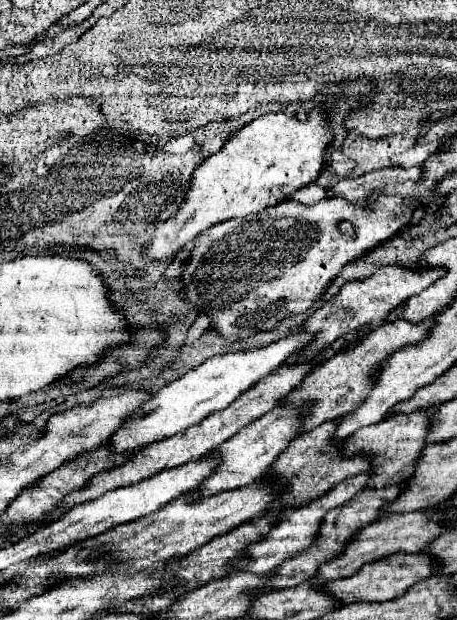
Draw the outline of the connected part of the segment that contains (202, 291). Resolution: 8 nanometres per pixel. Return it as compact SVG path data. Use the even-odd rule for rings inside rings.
M330 196L322 198L316 204L282 200L266 208L262 214L220 222L198 236L190 260L184 262L184 296L200 312L210 314L214 330L224 338L242 340L262 330L274 330L282 320L312 308L348 262L360 258L368 250L398 234L398 230L412 220L418 206L420 204L414 200L400 196L378 196L376 202L362 204L350 204L348 200L342 200L342 196ZM342 220L354 224L354 236L340 232L338 224Z

